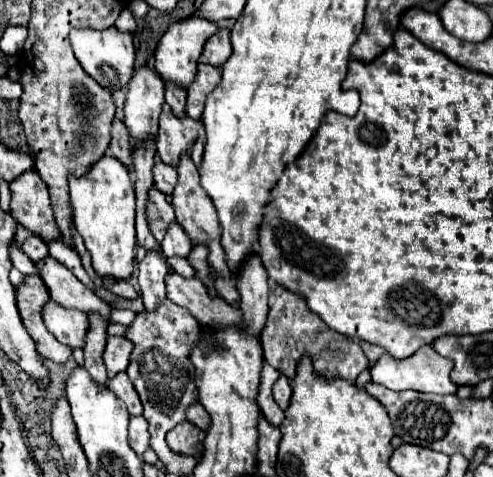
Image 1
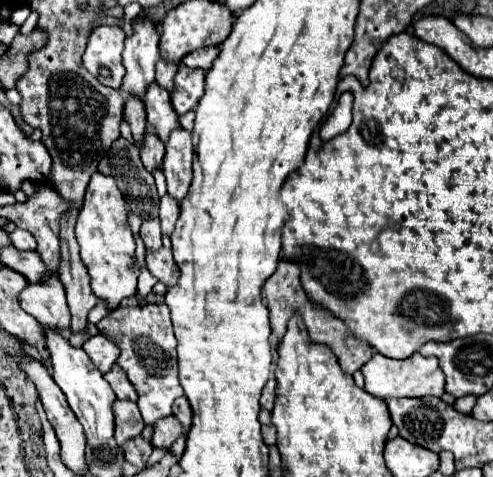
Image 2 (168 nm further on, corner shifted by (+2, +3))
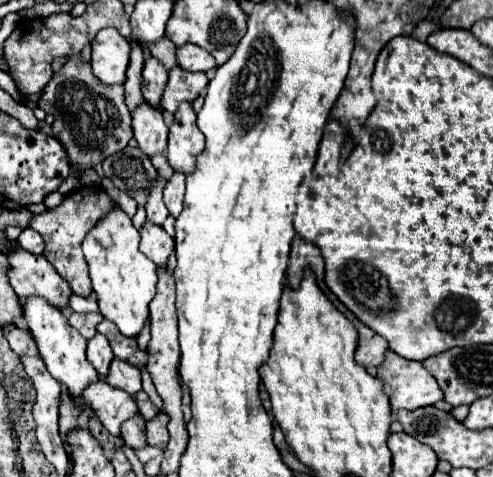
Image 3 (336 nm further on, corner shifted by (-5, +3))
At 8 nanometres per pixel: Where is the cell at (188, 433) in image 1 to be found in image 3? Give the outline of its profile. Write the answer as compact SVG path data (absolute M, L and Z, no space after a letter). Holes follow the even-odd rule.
M161 411L161 413L157 413L157 417L155 419L151 419L151 421L147 421L147 429L145 429L145 433L147 433L147 443L149 445L153 445L153 447L165 447L167 445L167 441L169 441L169 435L167 435L167 415Z

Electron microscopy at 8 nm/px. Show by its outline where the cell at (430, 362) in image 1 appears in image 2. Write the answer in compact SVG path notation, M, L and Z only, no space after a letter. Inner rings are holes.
M374 351L372 359L362 367L366 379L366 391L374 397L388 399L388 397L424 397L424 395L444 395L444 373L440 371L436 357L422 357L414 353L408 359L390 359Z

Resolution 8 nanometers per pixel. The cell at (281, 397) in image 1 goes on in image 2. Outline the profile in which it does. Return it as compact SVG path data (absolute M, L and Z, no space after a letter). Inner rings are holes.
M272 377L272 379L268 379L268 383L266 383L264 389L262 389L260 405L262 405L264 409L272 411L272 407L274 407L274 399L276 399L276 379Z

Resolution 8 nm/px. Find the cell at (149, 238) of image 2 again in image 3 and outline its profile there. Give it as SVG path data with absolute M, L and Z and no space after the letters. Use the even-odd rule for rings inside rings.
M157 175L155 183L153 183L153 187L151 187L151 193L149 193L149 197L147 197L147 203L145 203L147 219L149 219L151 223L157 223L157 225L161 225L161 223L167 219L167 215L169 215L169 211L167 211L167 207L165 207L165 203L163 203L163 187L165 187L165 183L167 183L167 181L165 181L161 175Z

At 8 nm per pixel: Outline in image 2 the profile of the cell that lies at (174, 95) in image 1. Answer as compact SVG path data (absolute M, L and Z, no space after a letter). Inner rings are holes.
M162 59L156 63L156 83L160 87L164 87L168 93L172 93L172 87L174 87L172 79L174 79L176 71L178 71L178 67L174 63L166 63Z

